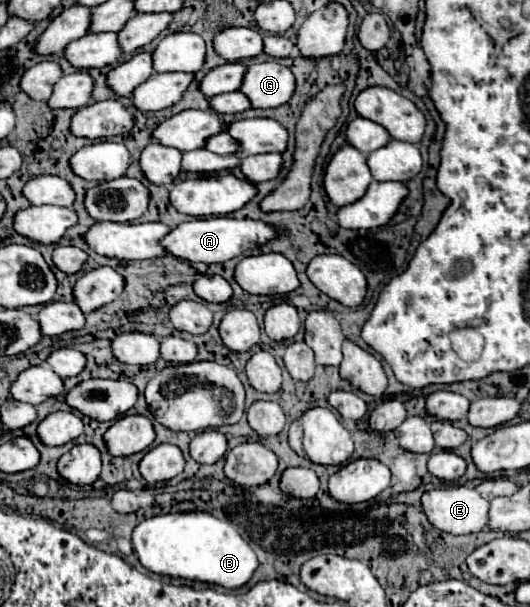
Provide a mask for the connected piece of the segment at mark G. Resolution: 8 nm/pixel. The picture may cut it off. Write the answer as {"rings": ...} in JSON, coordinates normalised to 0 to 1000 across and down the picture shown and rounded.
{"rings":[[[496,102],[470,109],[455,152],[470,158],[481,178],[523,178],[549,165],[557,152],[557,125],[549,112],[526,102]]]}

